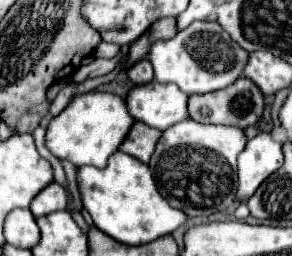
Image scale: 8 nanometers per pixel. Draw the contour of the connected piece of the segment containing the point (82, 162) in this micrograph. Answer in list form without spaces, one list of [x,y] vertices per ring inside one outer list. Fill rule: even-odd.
[[[88,92],[76,96],[56,118],[52,118],[46,130],[46,146],[56,158],[70,160],[74,166],[104,168],[108,158],[118,152],[122,140],[130,132],[134,118],[130,116],[126,102],[108,92]]]

